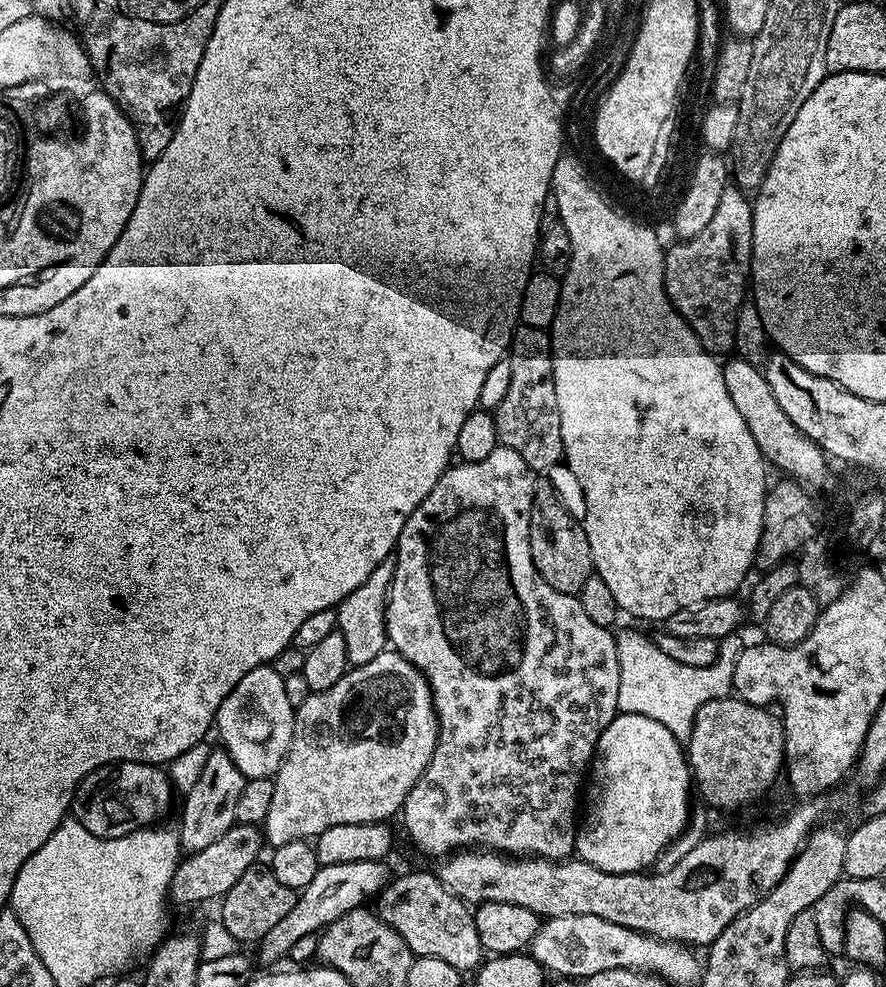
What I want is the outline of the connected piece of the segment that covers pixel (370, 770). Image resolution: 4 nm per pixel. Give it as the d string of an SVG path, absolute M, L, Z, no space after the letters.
M385 650L374 658L374 662L366 662L366 666L358 666L345 672L344 677L330 690L325 692L313 692L295 709L296 721L294 730L290 738L288 753L283 762L276 770L272 785L274 786L274 799L271 802L270 810L266 813L266 818L262 825L263 839L272 848L286 846L286 842L295 840L311 841L313 838L321 836L330 826L342 826L343 824L379 824L391 821L391 816L401 811L404 807L404 800L410 794L412 787L418 782L418 778L426 770L430 758L434 754L436 745L436 708L432 704L432 687L428 685L428 679L416 669L415 664L411 664L405 656L400 655L395 650Z

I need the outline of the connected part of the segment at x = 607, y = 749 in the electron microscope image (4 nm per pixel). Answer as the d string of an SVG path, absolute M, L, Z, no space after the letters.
M620 712L602 730L596 743L596 755L590 765L590 783L586 788L586 803L576 829L575 855L590 866L610 874L651 869L651 864L663 854L664 847L671 840L678 839L680 831L687 826L688 799L691 796L694 796L692 769L688 767L681 741L676 740L674 734L662 726L662 722L646 718L646 714Z

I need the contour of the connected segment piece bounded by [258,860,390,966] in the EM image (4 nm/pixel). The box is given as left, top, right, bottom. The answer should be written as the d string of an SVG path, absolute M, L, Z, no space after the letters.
M367 860L366 862L342 862L341 864L326 864L320 867L318 874L314 874L314 882L306 886L297 895L294 910L273 926L270 934L266 934L258 941L260 960L264 966L276 966L281 959L287 957L290 946L298 942L298 938L319 933L334 923L342 914L350 914L350 910L361 907L367 896L375 897L384 891L384 885L390 879L387 863L384 860Z

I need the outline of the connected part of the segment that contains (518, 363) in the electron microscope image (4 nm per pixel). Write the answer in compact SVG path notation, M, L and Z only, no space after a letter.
M520 326L513 331L512 347L507 357L508 389L504 392L504 401L494 408L496 417L496 438L503 447L518 450L522 458L528 463L533 473L540 474L543 468L552 468L556 463L564 460L564 443L560 429L560 415L554 394L552 381L552 338L545 329Z

